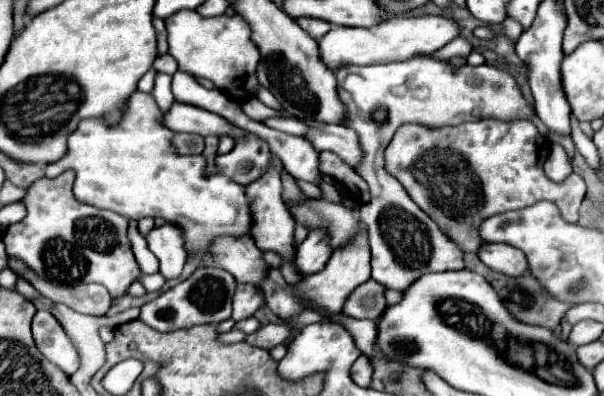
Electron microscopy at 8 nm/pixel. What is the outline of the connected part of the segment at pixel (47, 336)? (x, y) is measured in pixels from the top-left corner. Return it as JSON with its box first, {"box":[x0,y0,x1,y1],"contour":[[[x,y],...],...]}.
{"box":[33,310,79,376],"contour":[[[39,310],[33,316],[33,338],[39,352],[53,364],[57,364],[67,376],[71,376],[79,368],[79,356],[71,346],[67,334],[55,320],[55,316],[47,310]]]}

